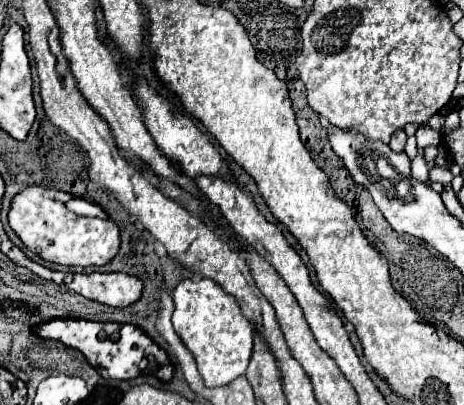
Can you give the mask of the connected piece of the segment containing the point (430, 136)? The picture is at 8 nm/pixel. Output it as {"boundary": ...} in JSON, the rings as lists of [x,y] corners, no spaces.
{"boundary":[[[427,125],[419,127],[417,133],[415,133],[415,137],[417,137],[417,145],[421,149],[425,149],[427,145],[441,145],[441,135],[437,131],[433,131],[431,127],[427,127]]]}

